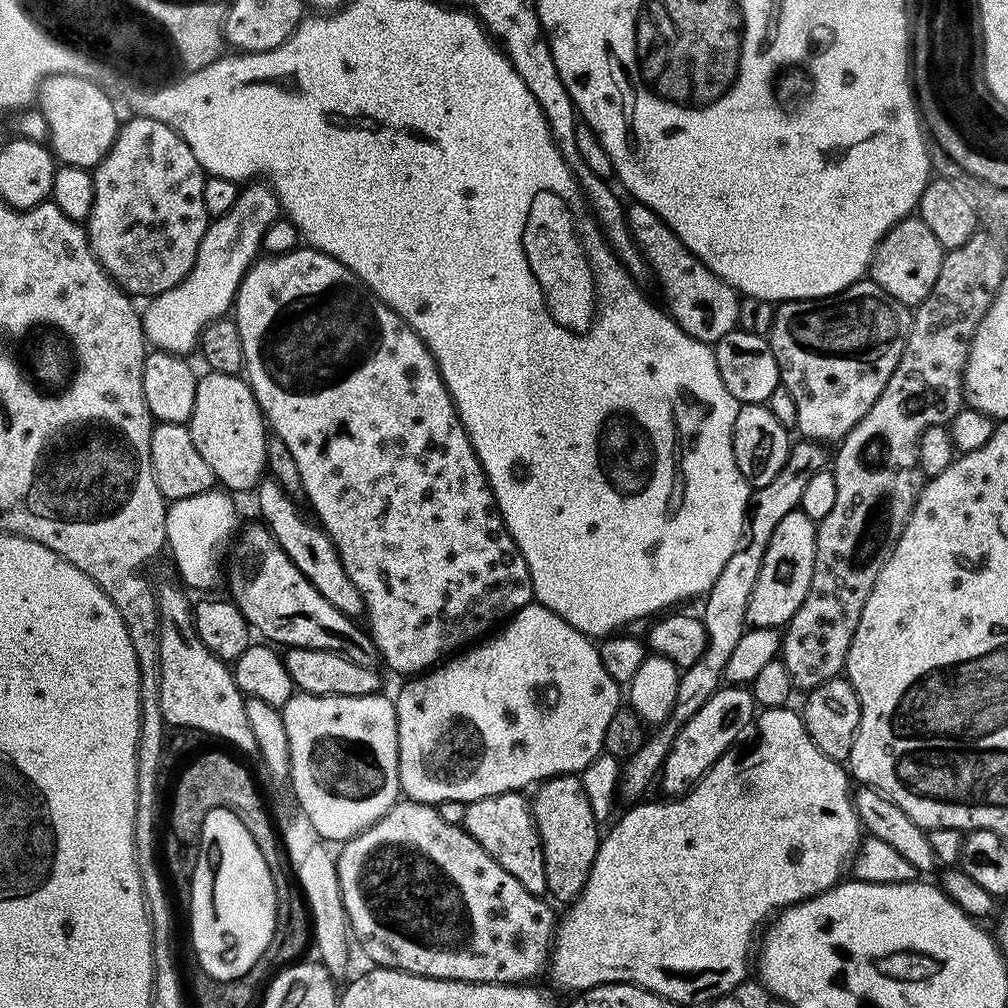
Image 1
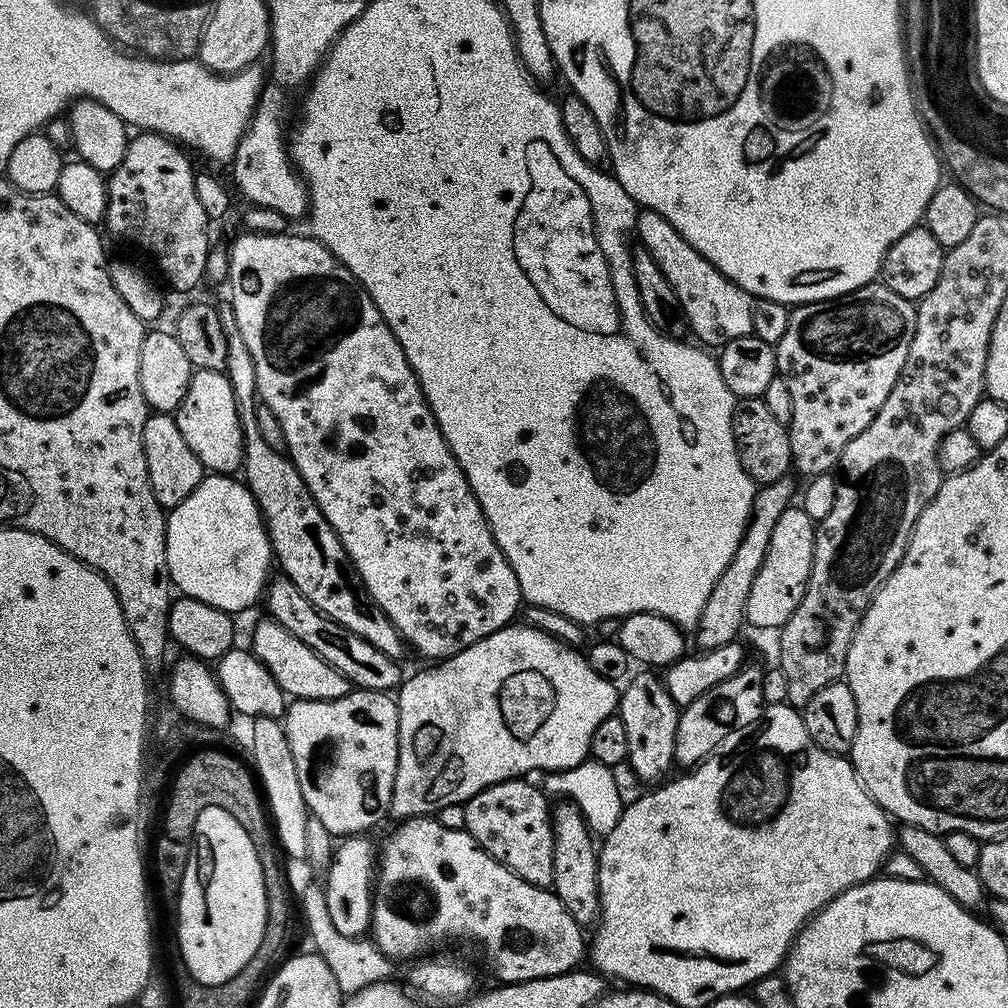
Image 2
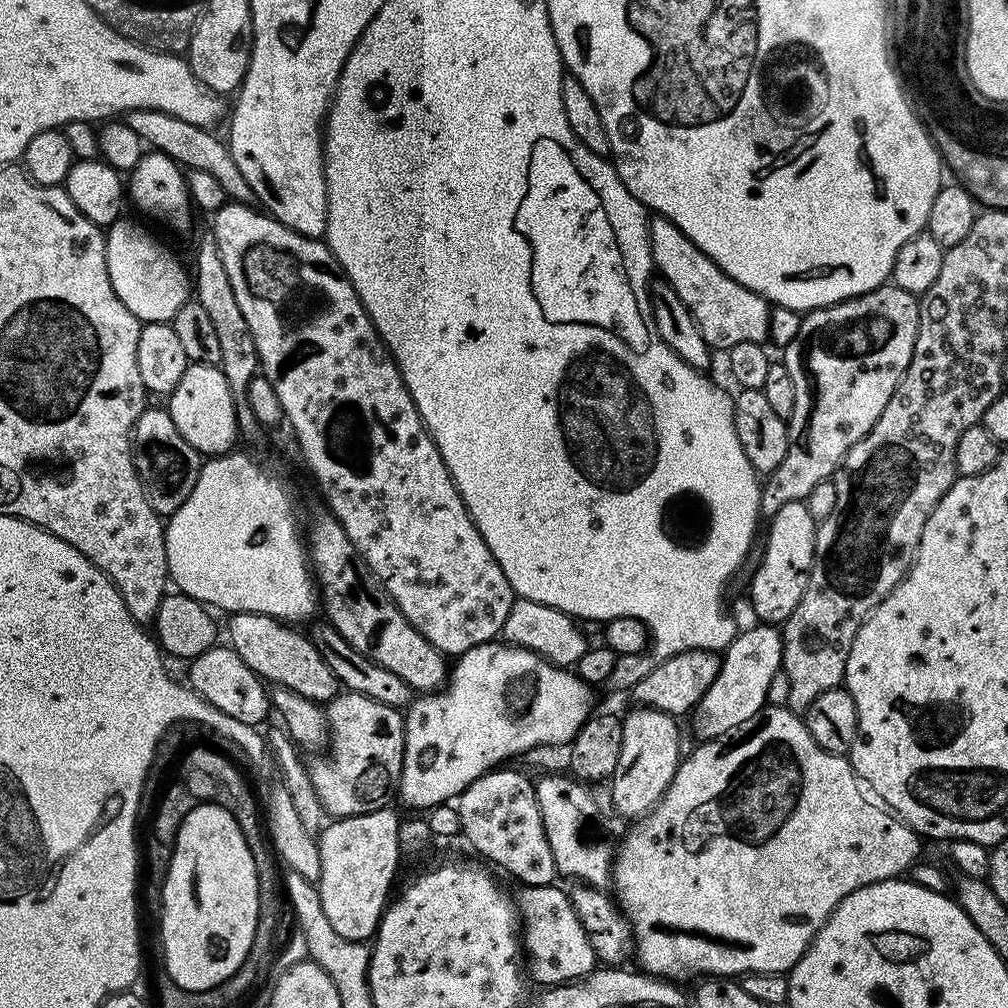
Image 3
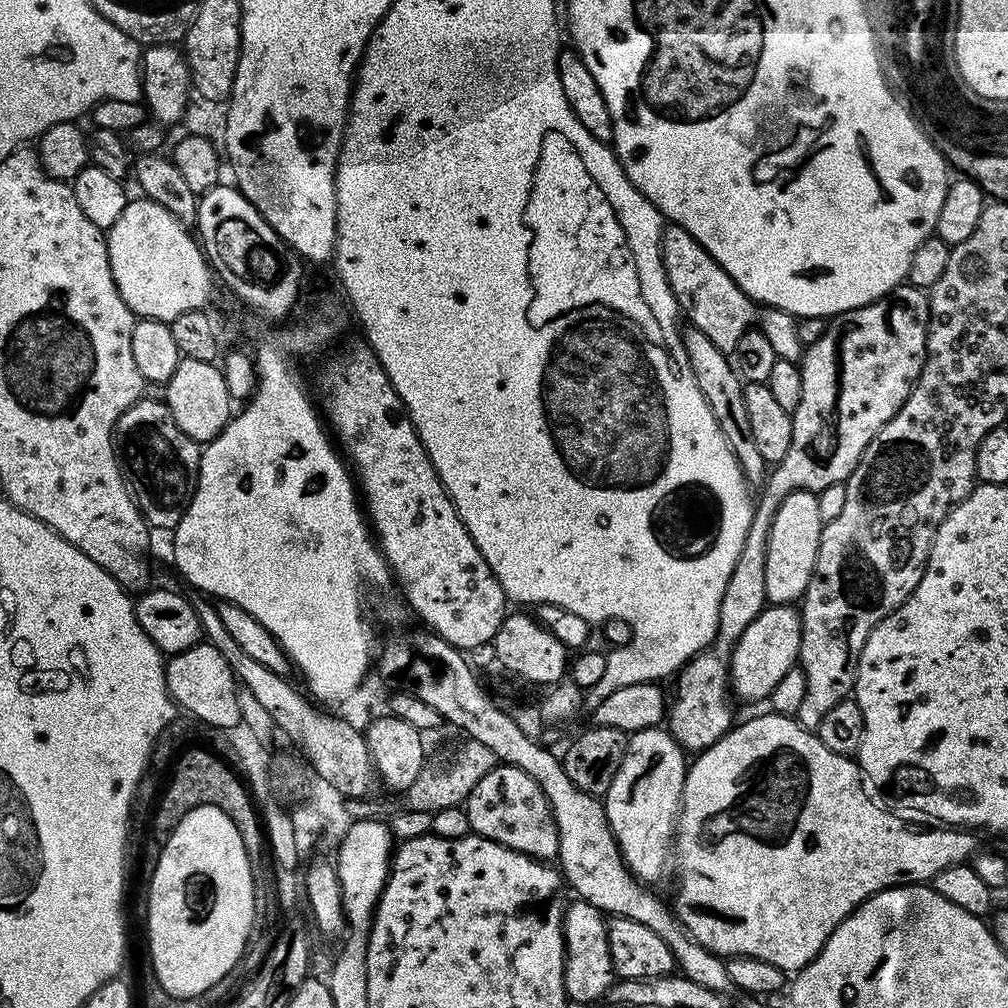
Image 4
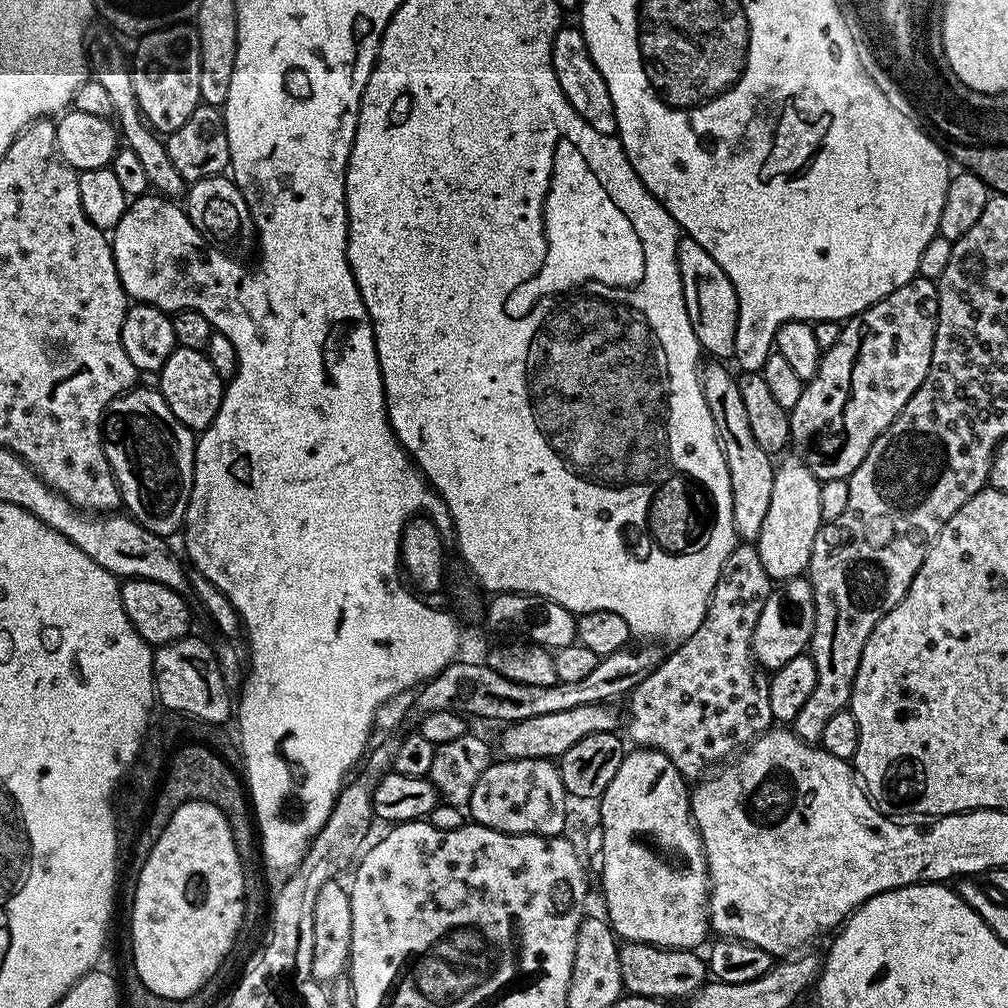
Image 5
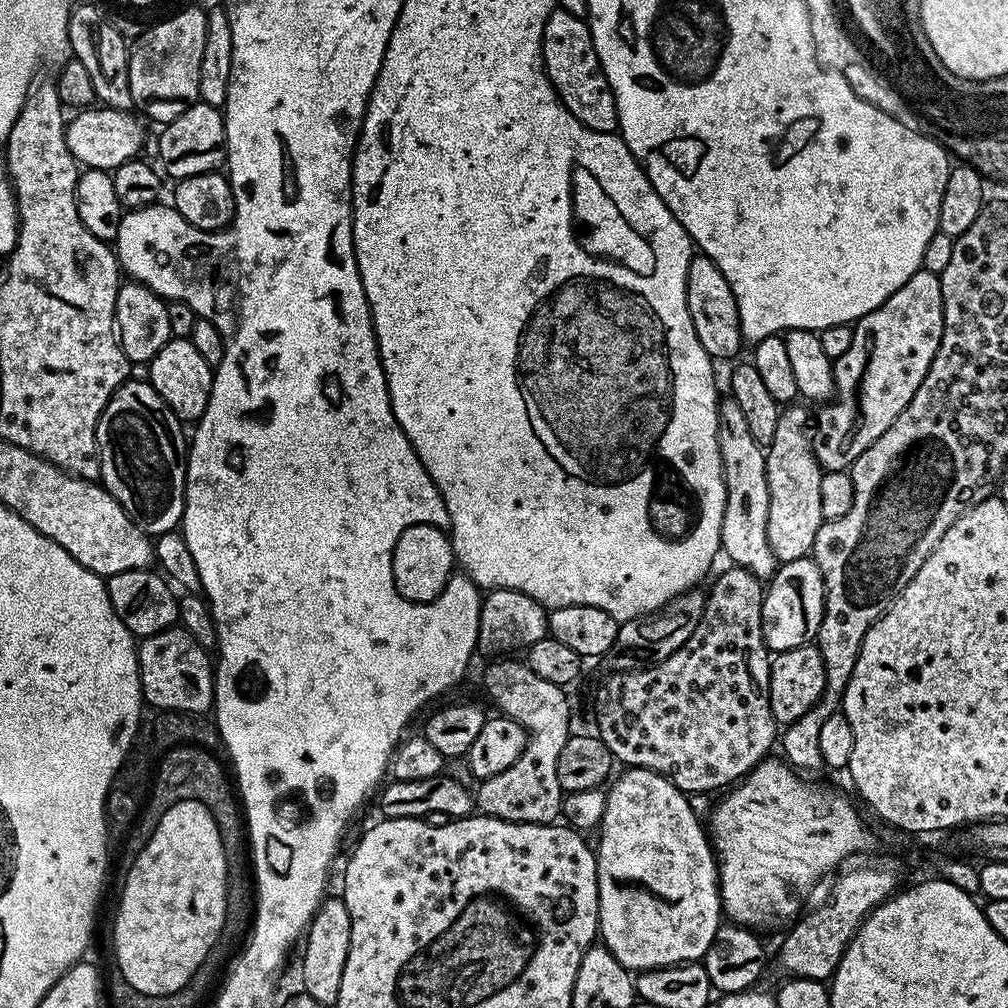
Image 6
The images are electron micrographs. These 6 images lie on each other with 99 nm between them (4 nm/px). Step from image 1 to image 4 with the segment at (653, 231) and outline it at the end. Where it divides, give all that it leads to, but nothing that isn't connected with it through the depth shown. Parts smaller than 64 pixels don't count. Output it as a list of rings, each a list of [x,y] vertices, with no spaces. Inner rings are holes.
[[[669,223],[660,239],[660,261],[668,279],[667,291],[672,291],[676,304],[688,315],[687,323],[702,330],[714,346],[723,352],[734,352],[735,343],[744,340],[744,331],[760,316],[760,332],[764,335],[767,347],[782,360],[799,361],[802,345],[796,329],[797,321],[781,308],[759,308],[755,300],[746,293],[710,258],[710,254],[696,241],[694,234],[682,230],[682,226]]]

